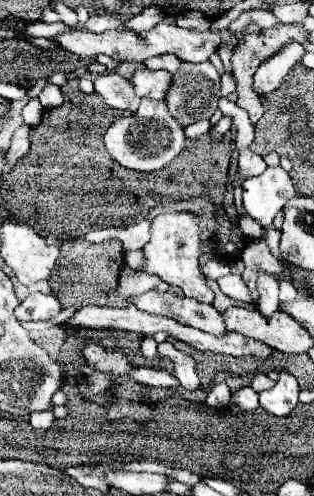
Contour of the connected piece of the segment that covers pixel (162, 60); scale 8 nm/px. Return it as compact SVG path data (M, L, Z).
M163 54L163 56L155 56L155 58L147 60L145 66L147 66L149 70L169 70L171 74L177 74L179 68L181 68L181 60L179 60L177 56Z

